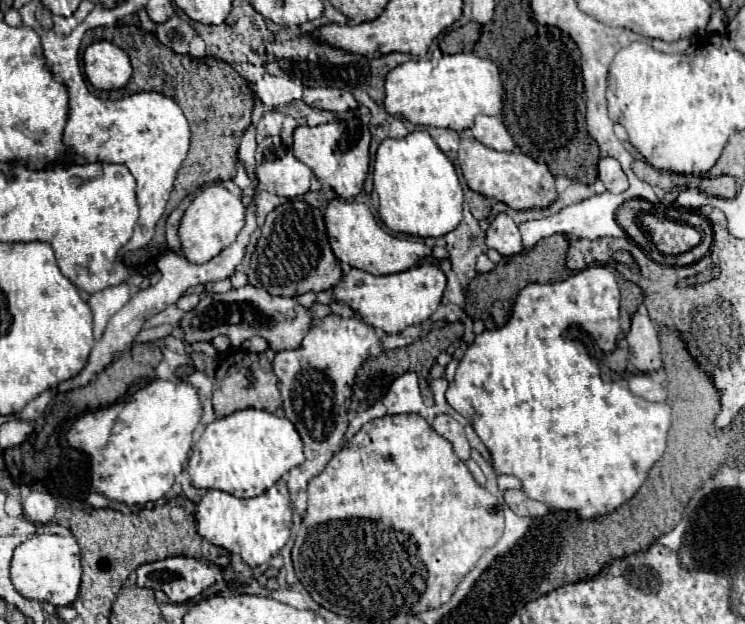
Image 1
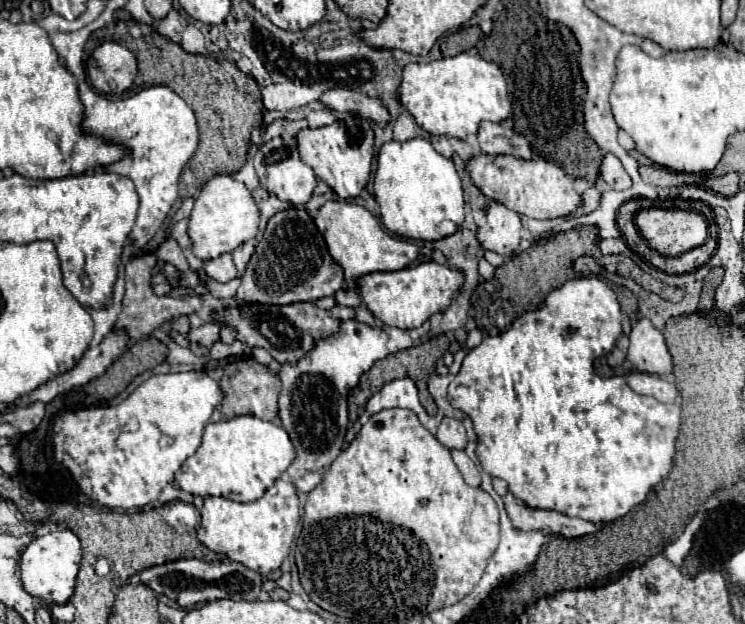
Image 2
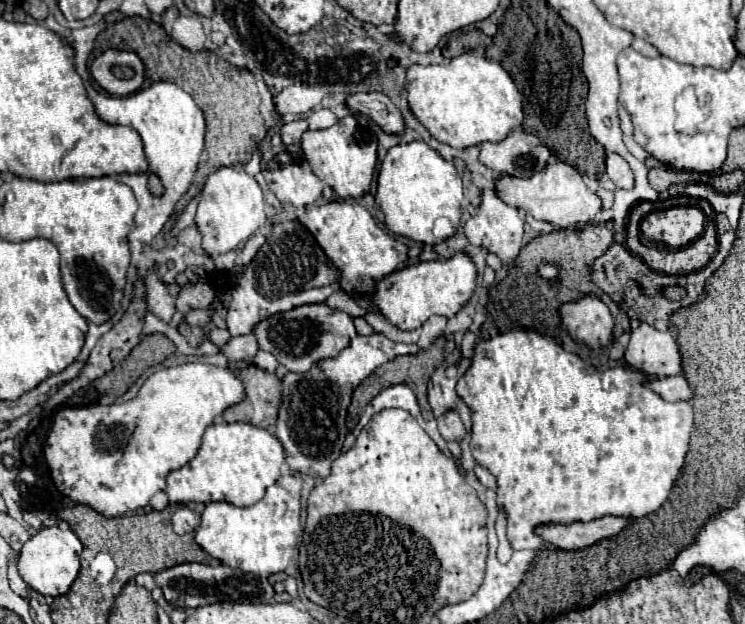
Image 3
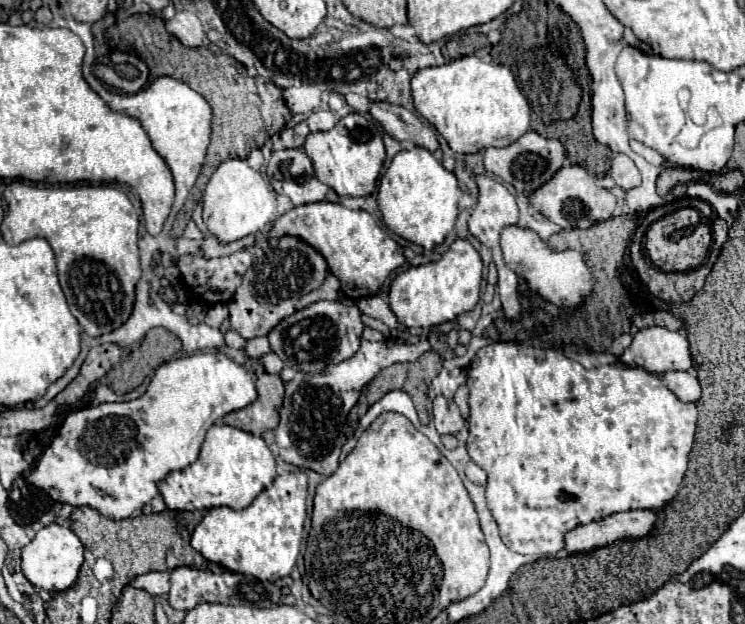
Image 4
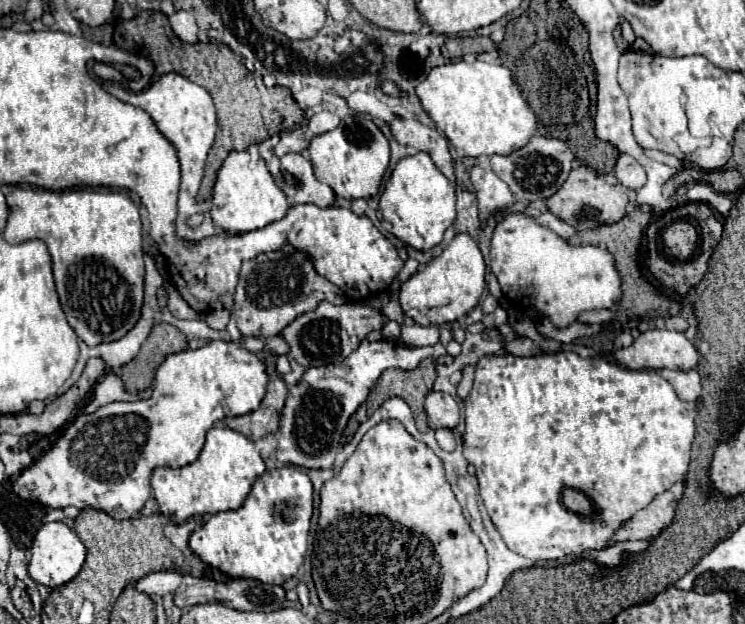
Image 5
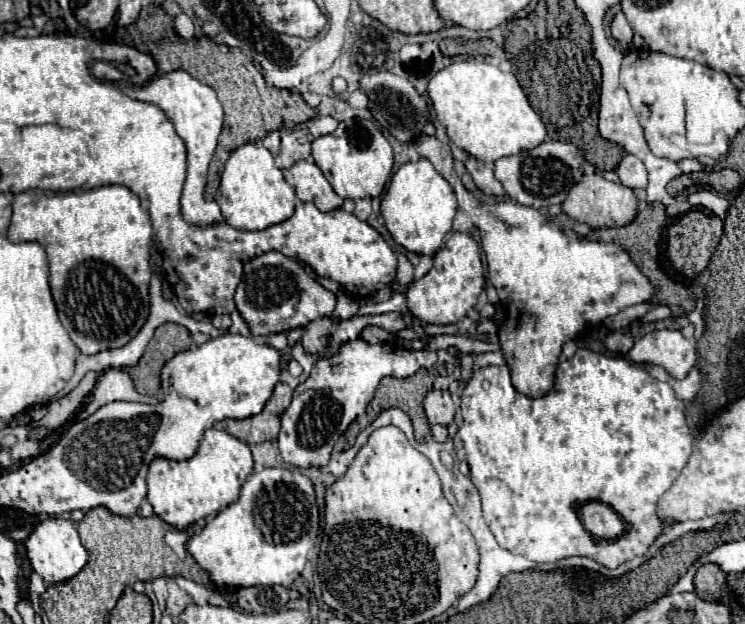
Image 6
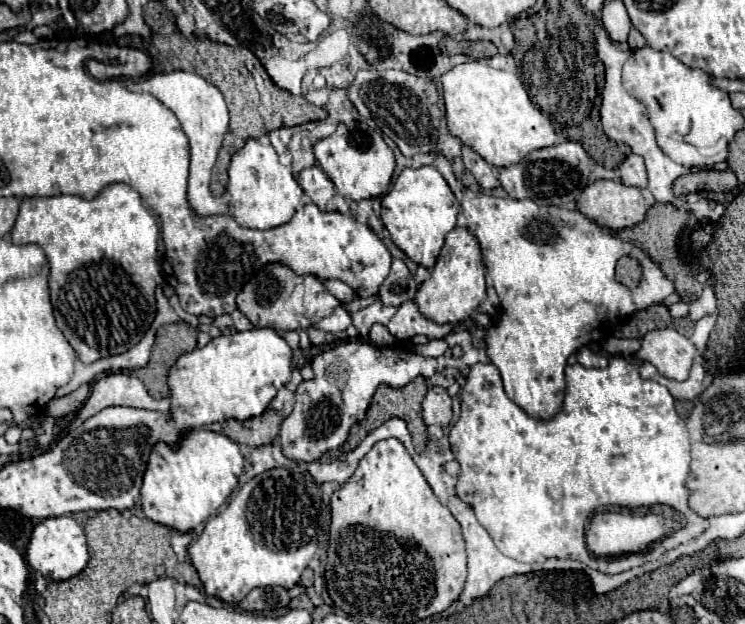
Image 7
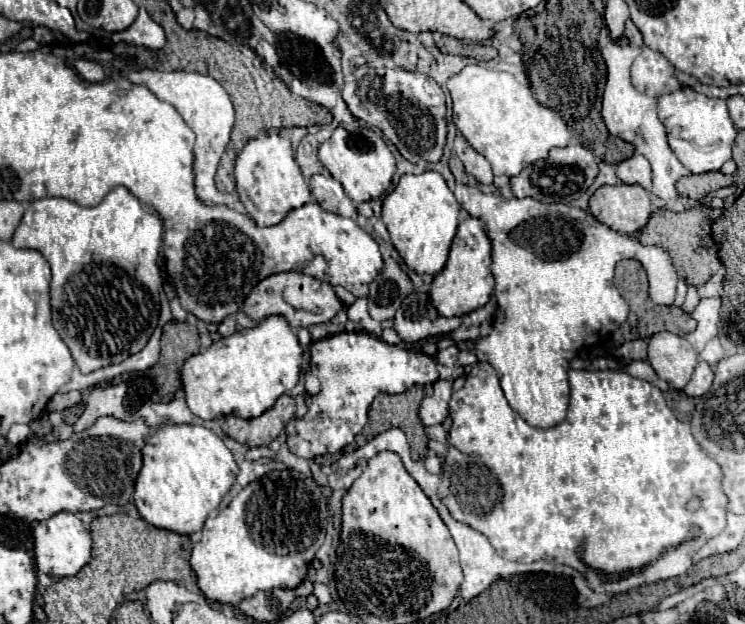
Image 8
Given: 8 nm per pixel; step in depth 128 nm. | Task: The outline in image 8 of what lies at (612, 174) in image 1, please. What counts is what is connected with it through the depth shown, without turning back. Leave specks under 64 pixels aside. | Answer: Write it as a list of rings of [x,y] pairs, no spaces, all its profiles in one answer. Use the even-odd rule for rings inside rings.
[[[634,154],[632,158],[620,162],[616,168],[616,176],[624,184],[638,184],[646,190],[652,188],[652,170],[648,160],[642,154]]]

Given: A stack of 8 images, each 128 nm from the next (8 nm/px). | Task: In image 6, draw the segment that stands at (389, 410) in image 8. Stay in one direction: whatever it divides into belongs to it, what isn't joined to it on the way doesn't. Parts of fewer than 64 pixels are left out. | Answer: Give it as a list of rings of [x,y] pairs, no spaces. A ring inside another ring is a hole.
[[[421,368],[414,376],[410,376],[410,378],[402,378],[402,380],[396,380],[396,378],[384,378],[380,384],[378,384],[378,388],[376,388],[376,394],[374,394],[374,398],[372,398],[372,402],[370,402],[370,406],[366,408],[366,414],[359,416],[346,430],[344,436],[347,438],[348,443],[353,443],[356,439],[356,436],[361,431],[363,427],[365,427],[364,422],[358,419],[362,419],[363,421],[367,421],[367,424],[372,422],[382,410],[386,410],[388,406],[400,406],[408,416],[410,416],[410,420],[412,420],[412,424],[414,424],[414,436],[416,436],[416,440],[418,442],[424,442],[428,436],[430,436],[430,424],[428,424],[428,420],[426,420],[426,414],[424,414],[424,408],[422,408],[422,402],[424,402],[424,396],[426,396],[427,392],[433,389],[434,376],[431,375],[425,368]]]

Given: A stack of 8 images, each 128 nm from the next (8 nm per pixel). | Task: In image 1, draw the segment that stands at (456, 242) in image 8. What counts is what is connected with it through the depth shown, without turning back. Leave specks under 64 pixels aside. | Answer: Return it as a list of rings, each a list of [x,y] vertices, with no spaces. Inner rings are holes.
[[[414,266],[404,272],[374,276],[358,268],[350,268],[348,274],[342,276],[340,284],[332,288],[332,298],[340,304],[350,306],[356,316],[368,326],[384,330],[386,334],[400,334],[404,328],[420,324],[428,320],[442,300],[442,292],[446,288],[446,276],[438,266]]]

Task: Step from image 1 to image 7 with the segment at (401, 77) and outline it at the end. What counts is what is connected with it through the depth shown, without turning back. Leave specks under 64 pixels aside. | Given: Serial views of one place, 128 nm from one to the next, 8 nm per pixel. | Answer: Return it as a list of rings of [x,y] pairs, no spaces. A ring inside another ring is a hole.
[[[496,54],[490,58],[458,64],[452,70],[448,70],[446,74],[440,76],[442,96],[444,96],[444,106],[446,106],[446,120],[448,120],[450,134],[460,138],[462,144],[470,146],[474,152],[478,152],[488,164],[492,164],[492,166],[514,166],[522,158],[526,158],[526,154],[530,154],[532,150],[554,146],[558,136],[554,132],[550,118],[544,116],[530,102],[530,96],[524,90],[520,78],[516,74],[495,68],[494,57],[502,57],[502,55]]]

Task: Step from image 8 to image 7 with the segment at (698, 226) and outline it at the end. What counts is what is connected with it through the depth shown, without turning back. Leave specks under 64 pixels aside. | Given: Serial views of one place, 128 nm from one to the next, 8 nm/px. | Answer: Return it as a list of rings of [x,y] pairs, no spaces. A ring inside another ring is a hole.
[[[656,202],[654,206],[648,208],[646,220],[642,220],[638,226],[618,230],[616,236],[622,238],[624,242],[632,242],[634,246],[638,244],[638,248],[642,248],[642,250],[652,258],[652,262],[658,262],[658,264],[662,266],[662,272],[666,274],[666,278],[672,278],[674,288],[676,288],[676,292],[680,294],[680,300],[682,300],[682,302],[694,302],[694,300],[700,296],[700,292],[702,292],[702,284],[698,282],[696,274],[692,274],[692,268],[686,266],[686,264],[680,260],[678,248],[676,248],[678,234],[680,234],[682,228],[686,226],[686,220],[688,220],[688,212],[682,212],[682,210],[674,208],[672,204],[660,204],[660,202]]]

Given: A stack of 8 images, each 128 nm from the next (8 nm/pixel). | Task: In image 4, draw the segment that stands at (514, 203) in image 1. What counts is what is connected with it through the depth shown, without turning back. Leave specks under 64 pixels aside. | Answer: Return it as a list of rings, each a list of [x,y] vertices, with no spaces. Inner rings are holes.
[[[578,164],[562,166],[562,170],[558,170],[550,182],[546,182],[546,186],[540,186],[534,190],[534,194],[528,196],[528,202],[536,212],[560,228],[590,228],[594,222],[612,218],[612,212],[616,208],[616,196],[606,188],[600,188],[594,178]]]

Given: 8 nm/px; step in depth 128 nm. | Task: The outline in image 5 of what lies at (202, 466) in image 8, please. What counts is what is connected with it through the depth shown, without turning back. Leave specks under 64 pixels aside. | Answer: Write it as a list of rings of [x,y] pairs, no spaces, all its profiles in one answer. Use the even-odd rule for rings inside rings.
[[[210,428],[198,460],[178,470],[156,468],[152,474],[152,490],[160,512],[180,524],[196,514],[216,514],[240,508],[264,470],[266,464],[252,440],[230,428]]]

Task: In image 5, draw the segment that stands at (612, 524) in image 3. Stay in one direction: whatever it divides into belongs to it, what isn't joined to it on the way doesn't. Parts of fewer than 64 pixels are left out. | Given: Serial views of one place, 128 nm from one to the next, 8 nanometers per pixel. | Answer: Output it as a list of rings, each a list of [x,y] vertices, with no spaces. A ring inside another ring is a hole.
[[[678,482],[664,494],[656,496],[646,508],[638,510],[632,518],[628,518],[612,536],[614,542],[624,540],[648,540],[652,536],[658,536],[664,526],[668,526],[674,520],[674,510],[682,498],[684,484]]]

